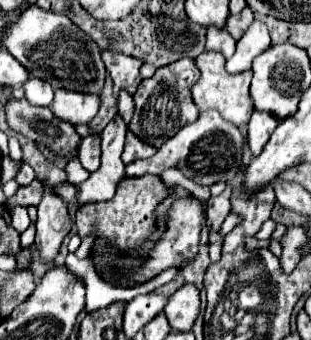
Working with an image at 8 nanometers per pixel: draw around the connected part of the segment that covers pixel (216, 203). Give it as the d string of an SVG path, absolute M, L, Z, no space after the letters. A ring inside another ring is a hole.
M228 184L226 190L220 196L212 196L208 200L208 210L206 210L208 222L206 224L208 224L210 232L218 232L224 218L228 216L228 212L230 212L230 194L232 194L232 186Z

